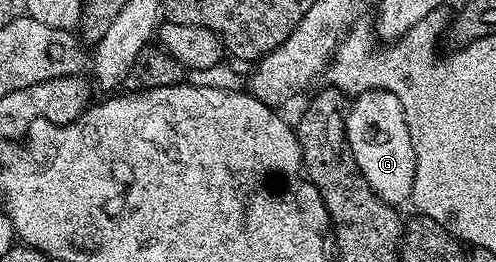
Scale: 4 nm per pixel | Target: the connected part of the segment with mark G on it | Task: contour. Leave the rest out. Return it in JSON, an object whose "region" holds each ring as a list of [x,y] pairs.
{"region":[[[382,89],[366,90],[362,94],[359,94],[353,103],[349,106],[348,112],[345,114],[345,133],[348,139],[349,149],[353,153],[353,158],[356,159],[357,166],[360,167],[361,174],[364,175],[365,181],[373,192],[381,198],[382,201],[389,203],[395,207],[402,206],[401,204],[406,202],[413,196],[414,183],[415,183],[415,171],[416,171],[416,155],[415,145],[412,143],[411,132],[407,129],[407,121],[404,119],[403,104],[400,103],[400,99],[396,98],[396,95],[392,95],[391,92],[384,92]]]}

